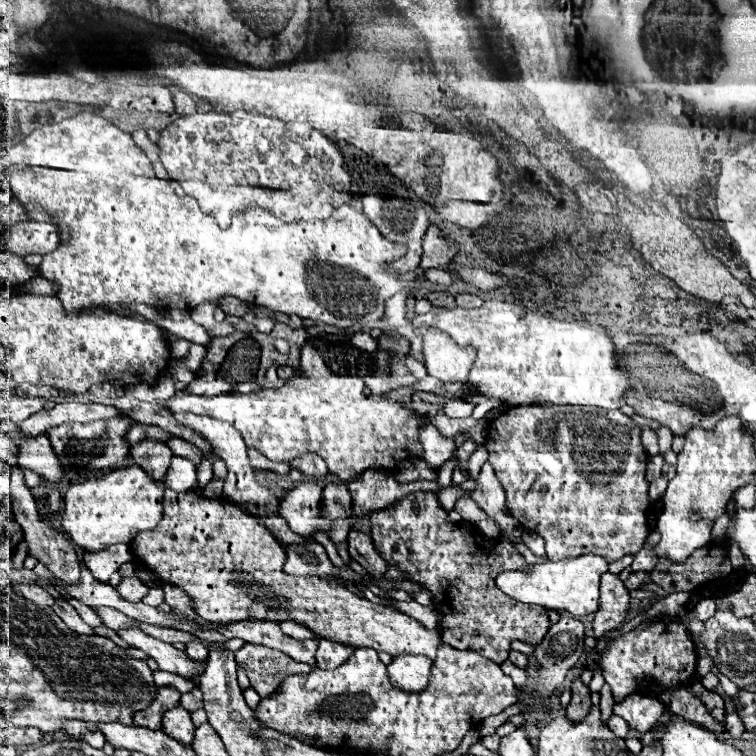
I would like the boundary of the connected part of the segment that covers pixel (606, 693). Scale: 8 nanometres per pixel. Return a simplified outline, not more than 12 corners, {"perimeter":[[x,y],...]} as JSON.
{"perimeter":[[608,684],[600,690],[602,722],[612,716],[612,690]]}

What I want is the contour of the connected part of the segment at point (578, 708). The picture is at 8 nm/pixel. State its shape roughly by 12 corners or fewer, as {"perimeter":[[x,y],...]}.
{"perimeter":[[578,678],[572,682],[570,720],[582,720],[590,710],[590,688]]}

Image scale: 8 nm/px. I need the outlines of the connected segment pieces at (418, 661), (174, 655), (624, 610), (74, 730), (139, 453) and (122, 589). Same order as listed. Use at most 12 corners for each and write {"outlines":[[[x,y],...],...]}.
{"outlines":[[[400,654],[388,678],[400,690],[420,692],[430,680],[428,656]],[[138,628],[118,634],[144,650],[160,670],[186,680],[202,676],[206,662],[192,662],[184,650]],[[606,572],[594,636],[616,630],[630,610],[624,582]],[[84,722],[64,724],[66,736],[82,738],[86,732]],[[164,442],[132,446],[134,462],[152,478],[164,480],[172,450]],[[136,576],[120,580],[116,592],[128,602],[140,602],[148,594]]]}

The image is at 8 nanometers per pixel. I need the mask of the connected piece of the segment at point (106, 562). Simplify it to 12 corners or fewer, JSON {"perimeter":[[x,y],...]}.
{"perimeter":[[128,544],[84,554],[96,580],[108,582],[124,562],[132,560]]}

